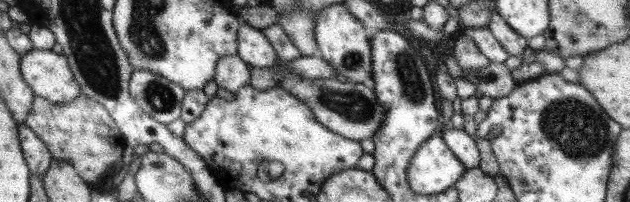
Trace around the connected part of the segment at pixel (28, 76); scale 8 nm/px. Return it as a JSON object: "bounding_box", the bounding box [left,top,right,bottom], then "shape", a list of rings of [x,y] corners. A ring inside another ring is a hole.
{"bounding_box":[18,50,81,103],"shape":[[[30,50],[20,57],[18,68],[33,94],[50,103],[70,103],[81,94],[66,59],[51,50]]]}

